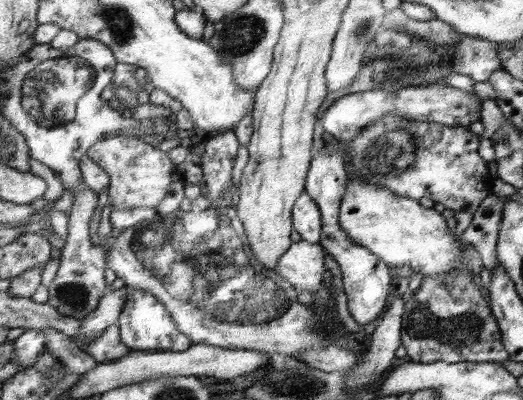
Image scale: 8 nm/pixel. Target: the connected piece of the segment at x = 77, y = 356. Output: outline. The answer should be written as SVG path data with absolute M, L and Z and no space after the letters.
M50 326L42 329L48 341L50 355L60 359L72 373L83 374L93 370L98 361L82 348L78 348L72 340L61 331Z

